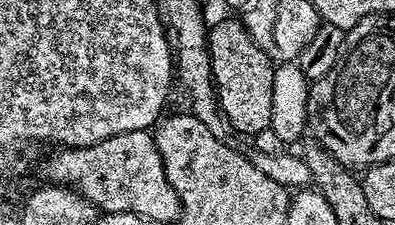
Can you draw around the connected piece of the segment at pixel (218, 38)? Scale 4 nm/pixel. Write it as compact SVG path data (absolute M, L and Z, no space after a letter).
M240 18L221 19L207 31L209 60L213 81L217 89L217 105L228 121L230 128L245 137L267 129L271 121L271 93L273 92L272 59L259 49Z

